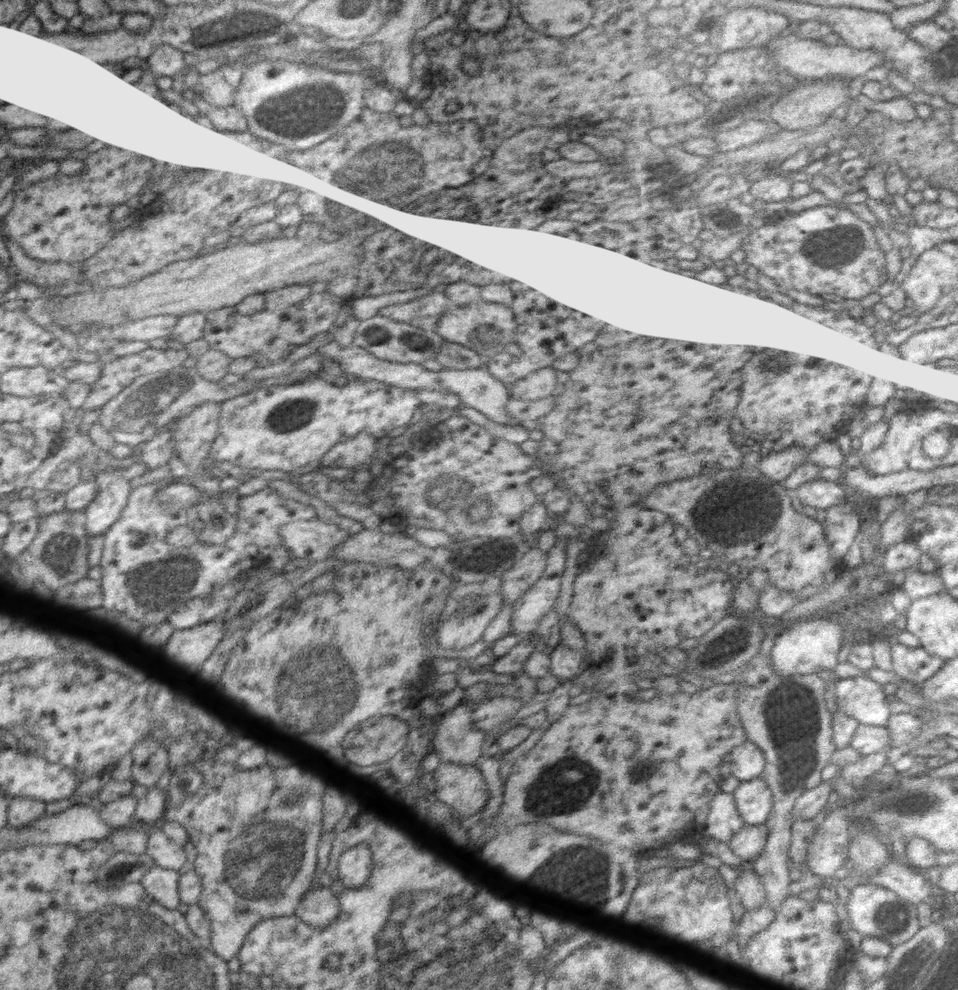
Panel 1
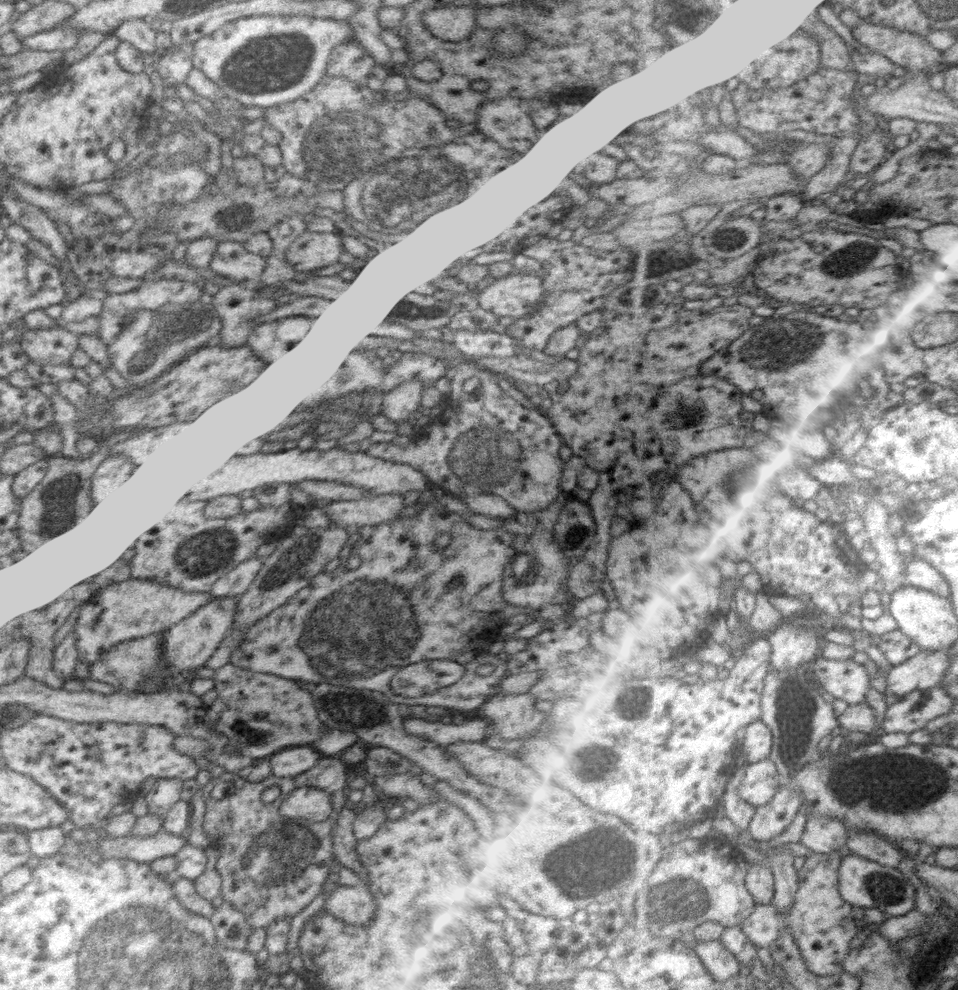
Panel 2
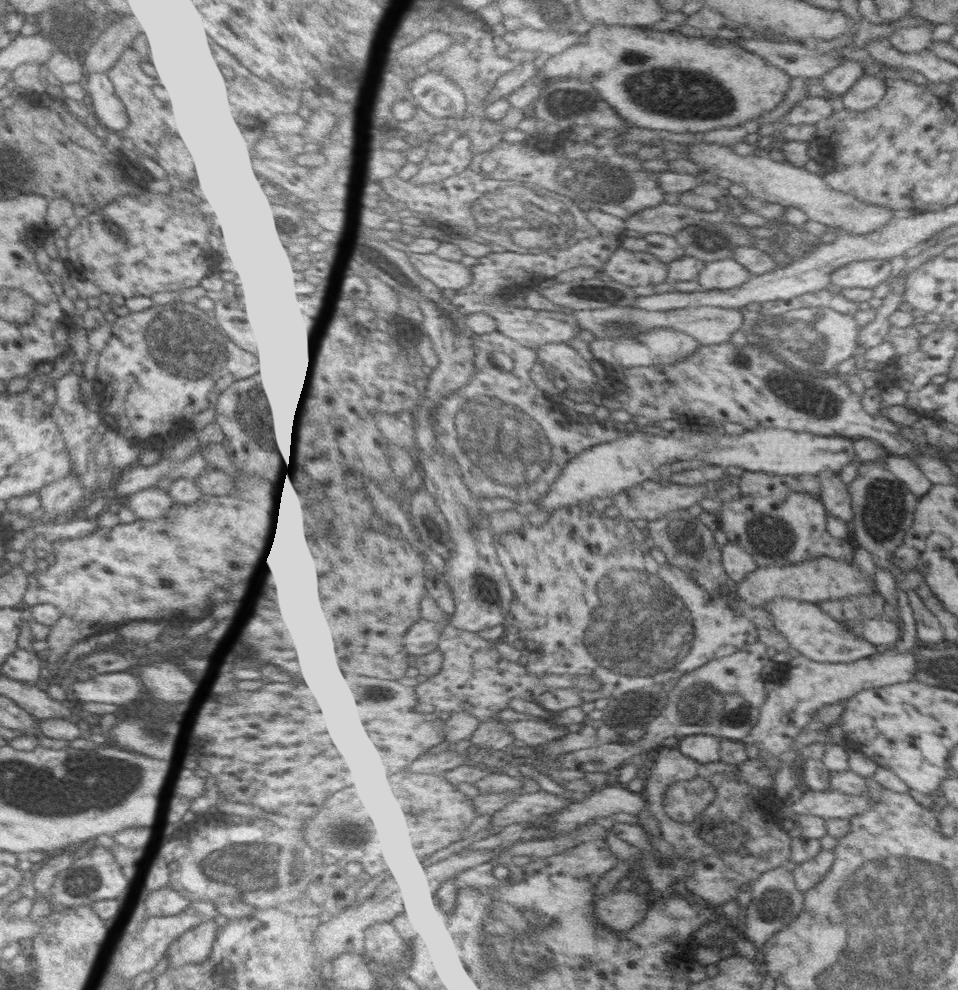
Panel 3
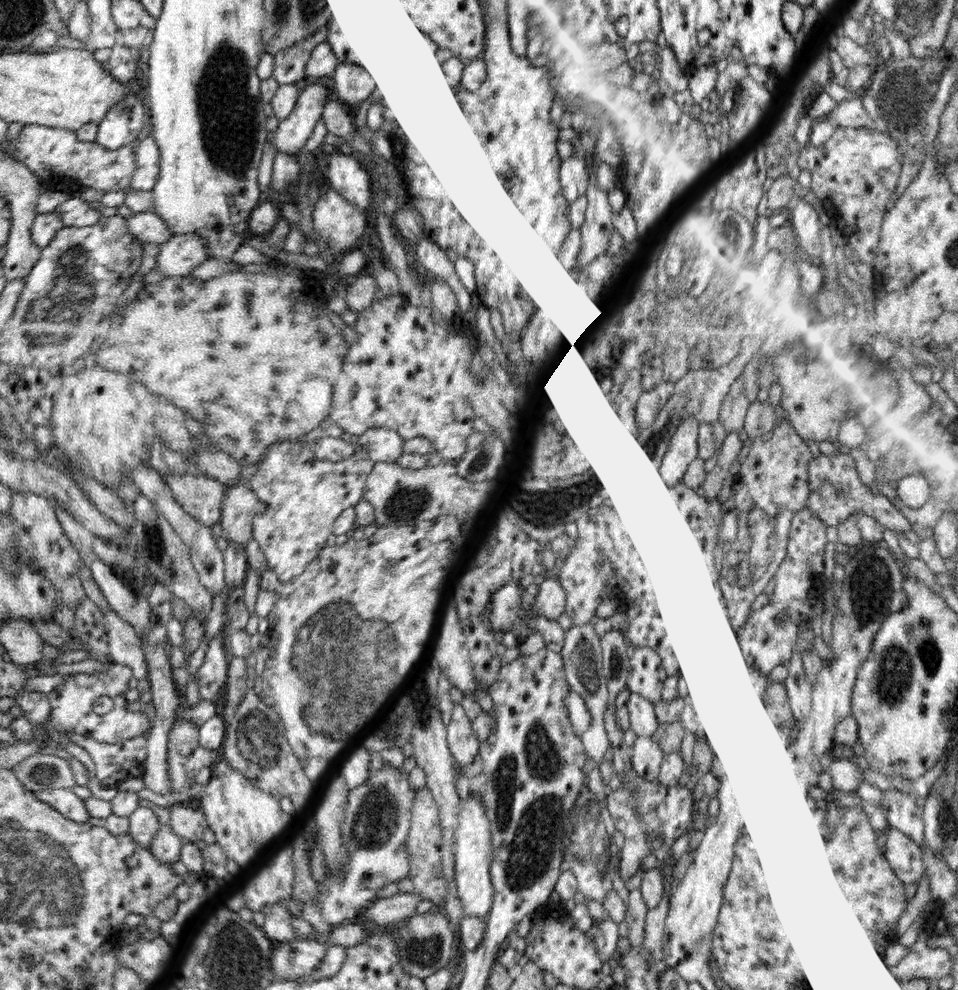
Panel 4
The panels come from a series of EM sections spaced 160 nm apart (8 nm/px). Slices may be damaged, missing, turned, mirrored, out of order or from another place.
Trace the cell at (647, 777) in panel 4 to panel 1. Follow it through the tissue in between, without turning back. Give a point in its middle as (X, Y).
(270, 337)

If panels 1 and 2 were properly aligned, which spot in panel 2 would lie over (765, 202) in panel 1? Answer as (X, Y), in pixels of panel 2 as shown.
(777, 228)

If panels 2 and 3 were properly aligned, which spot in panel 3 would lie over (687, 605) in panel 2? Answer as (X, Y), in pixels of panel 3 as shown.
(260, 617)

